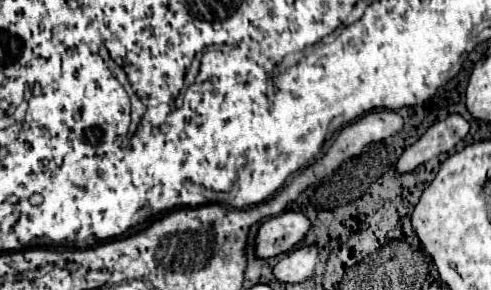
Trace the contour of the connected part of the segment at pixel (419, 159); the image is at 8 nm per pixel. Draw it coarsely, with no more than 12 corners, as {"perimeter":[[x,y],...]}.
{"perimeter":[[461,115],[431,125],[399,157],[395,171],[409,173],[447,153],[469,133]]}

